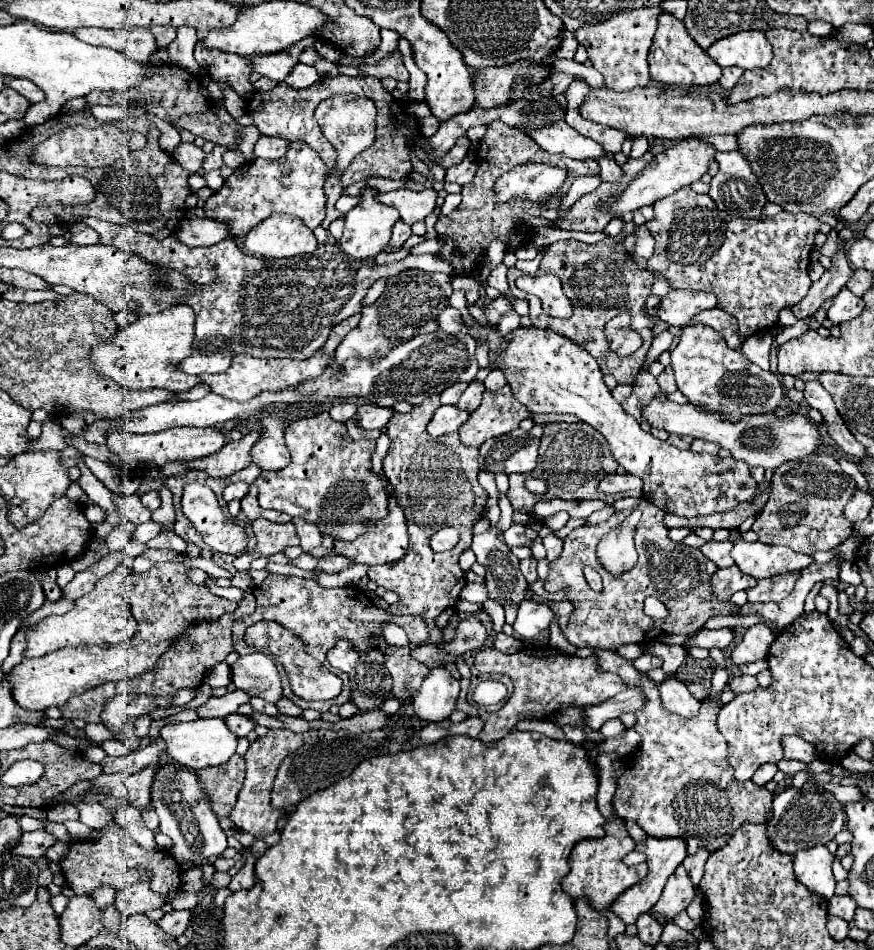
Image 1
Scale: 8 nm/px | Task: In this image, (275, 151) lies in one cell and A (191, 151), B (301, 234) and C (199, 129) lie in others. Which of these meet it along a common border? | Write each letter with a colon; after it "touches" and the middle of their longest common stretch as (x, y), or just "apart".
A: apart
B: apart
C: touches (254, 146)

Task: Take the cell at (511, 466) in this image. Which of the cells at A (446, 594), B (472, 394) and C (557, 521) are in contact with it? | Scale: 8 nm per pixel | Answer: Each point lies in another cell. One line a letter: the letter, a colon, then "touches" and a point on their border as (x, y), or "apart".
A: touches (478, 460)
B: apart
C: apart

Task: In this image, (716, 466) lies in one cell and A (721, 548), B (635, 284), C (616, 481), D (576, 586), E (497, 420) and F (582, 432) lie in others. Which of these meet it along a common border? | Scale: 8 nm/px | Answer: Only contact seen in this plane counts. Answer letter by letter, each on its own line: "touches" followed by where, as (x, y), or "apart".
A: apart
B: touches (574, 343)
C: touches (639, 478)
D: touches (654, 505)
E: touches (520, 402)
F: touches (604, 439)

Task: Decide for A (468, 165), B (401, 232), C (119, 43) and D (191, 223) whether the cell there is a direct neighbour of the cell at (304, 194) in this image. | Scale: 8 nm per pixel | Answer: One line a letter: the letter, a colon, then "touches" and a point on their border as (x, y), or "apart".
A: apart
B: apart
C: apart
D: touches (219, 221)

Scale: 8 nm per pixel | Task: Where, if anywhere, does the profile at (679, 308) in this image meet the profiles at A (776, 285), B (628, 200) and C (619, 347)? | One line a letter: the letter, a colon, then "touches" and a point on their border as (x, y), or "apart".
A: touches (700, 290)
B: apart
C: apart

